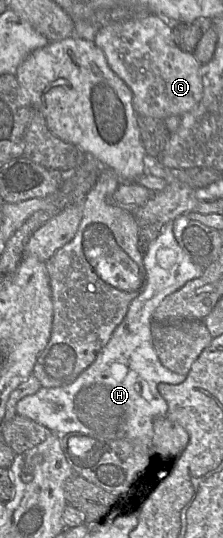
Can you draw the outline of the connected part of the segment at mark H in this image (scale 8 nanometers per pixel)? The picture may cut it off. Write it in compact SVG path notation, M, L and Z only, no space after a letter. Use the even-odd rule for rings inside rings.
M172 223L164 226L160 235L144 253L144 266L147 273L145 290L131 302L125 318L95 361L72 383L55 388L41 387L36 393L19 400L16 405L18 415L28 417L45 426L53 434L80 432L103 439L141 440L144 444L152 444L154 419L167 416L168 410L167 402L159 393L158 385L161 383L177 385L187 377L187 375L174 373L161 364L152 344L153 314L167 296L179 290L187 282L200 277L205 268L192 262L181 249L175 239Z

